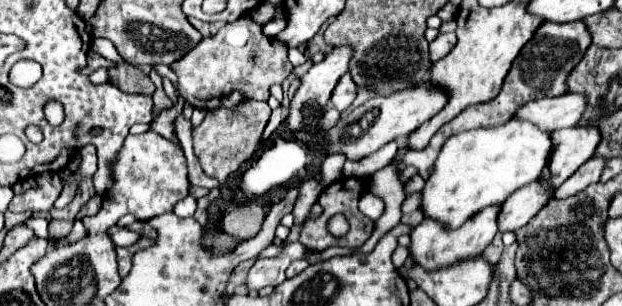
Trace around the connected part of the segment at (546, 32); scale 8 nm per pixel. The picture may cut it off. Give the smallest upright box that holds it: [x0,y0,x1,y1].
[404,21,592,177]

